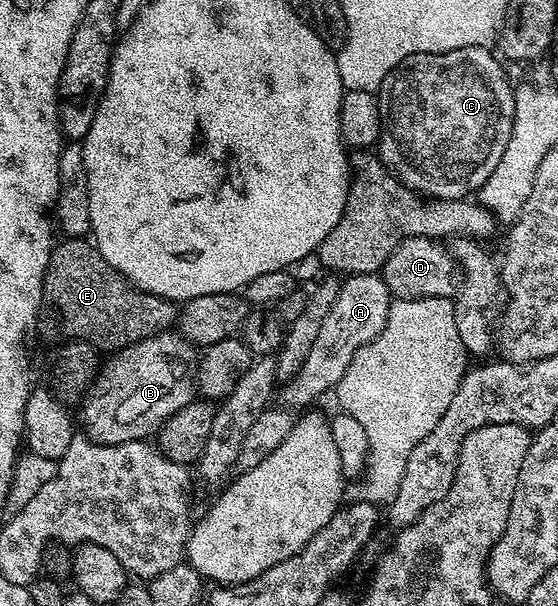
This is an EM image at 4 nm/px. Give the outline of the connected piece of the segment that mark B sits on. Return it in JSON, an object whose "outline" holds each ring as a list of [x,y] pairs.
{"outline":[[[167,330],[106,358],[109,360],[106,363],[104,360],[96,379],[80,400],[80,430],[96,443],[130,443],[156,436],[170,417],[194,402],[195,371],[185,360],[192,357],[193,351],[194,344],[188,339]]]}

